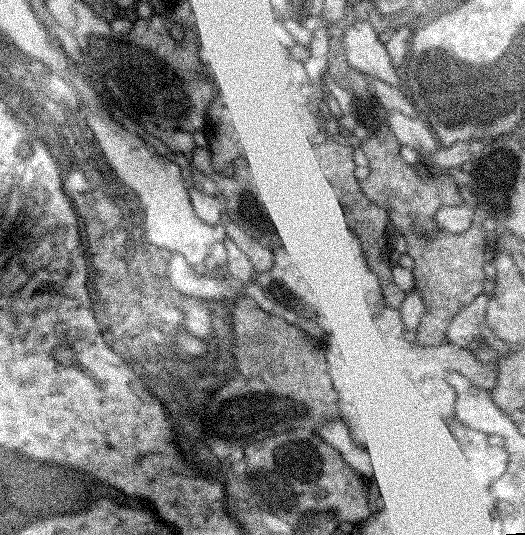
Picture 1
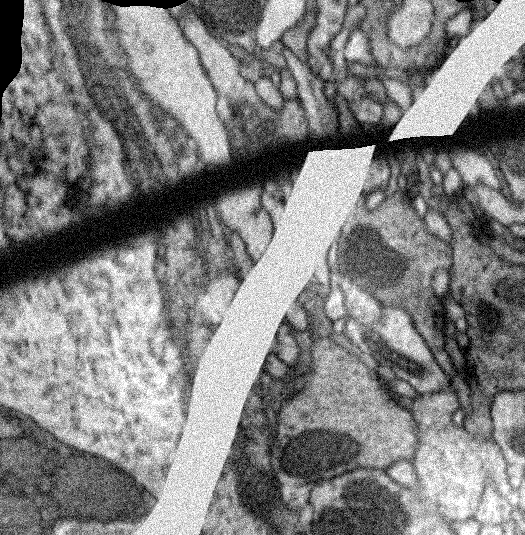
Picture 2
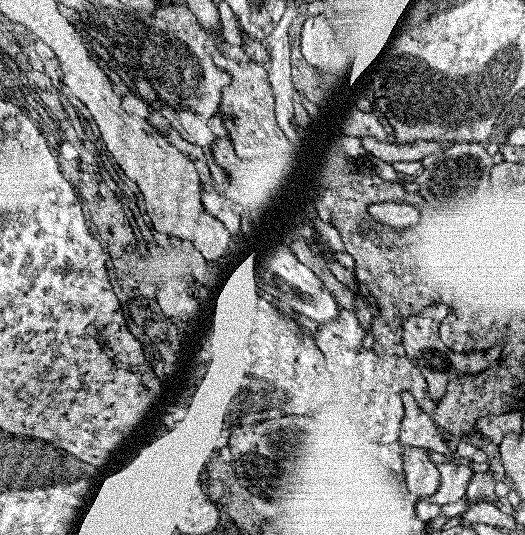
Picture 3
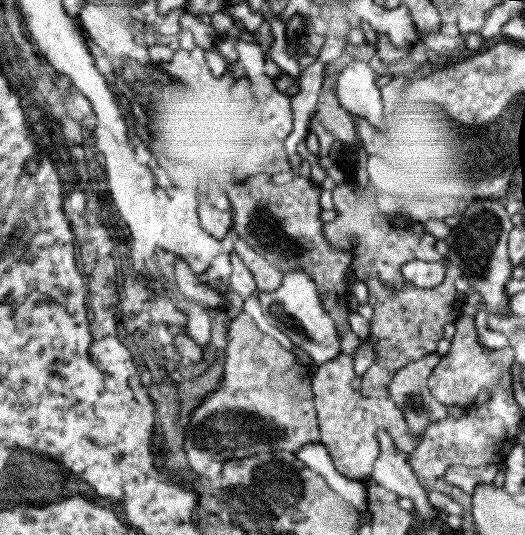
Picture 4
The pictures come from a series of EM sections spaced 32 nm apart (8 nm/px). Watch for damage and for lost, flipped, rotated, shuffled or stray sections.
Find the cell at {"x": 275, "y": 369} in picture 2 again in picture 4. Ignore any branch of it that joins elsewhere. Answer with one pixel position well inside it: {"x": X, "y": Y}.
{"x": 185, "y": 346}

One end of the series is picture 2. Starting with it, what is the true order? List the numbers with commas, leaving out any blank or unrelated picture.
2, 3, 4, 1

